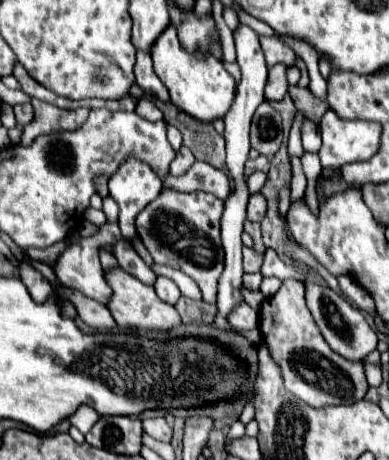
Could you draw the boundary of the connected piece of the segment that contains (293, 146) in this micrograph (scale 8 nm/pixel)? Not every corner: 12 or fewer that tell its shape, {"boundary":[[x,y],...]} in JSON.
{"boundary":[[298,112],[288,140],[288,158],[302,158],[300,124],[304,116]]}

